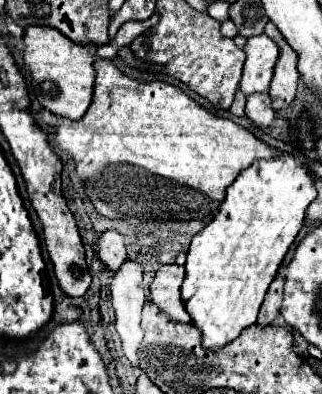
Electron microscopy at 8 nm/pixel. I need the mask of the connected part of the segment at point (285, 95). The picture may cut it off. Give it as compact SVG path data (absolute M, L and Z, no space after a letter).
M272 21L266 23L266 31L264 33L270 39L274 39L278 49L280 49L280 57L276 61L274 77L272 77L268 93L270 93L274 111L282 111L294 101L294 95L296 95L296 85L298 85L296 59L298 59L298 55L294 53L294 49L290 49L290 45L284 41L282 33L276 29L276 25Z

